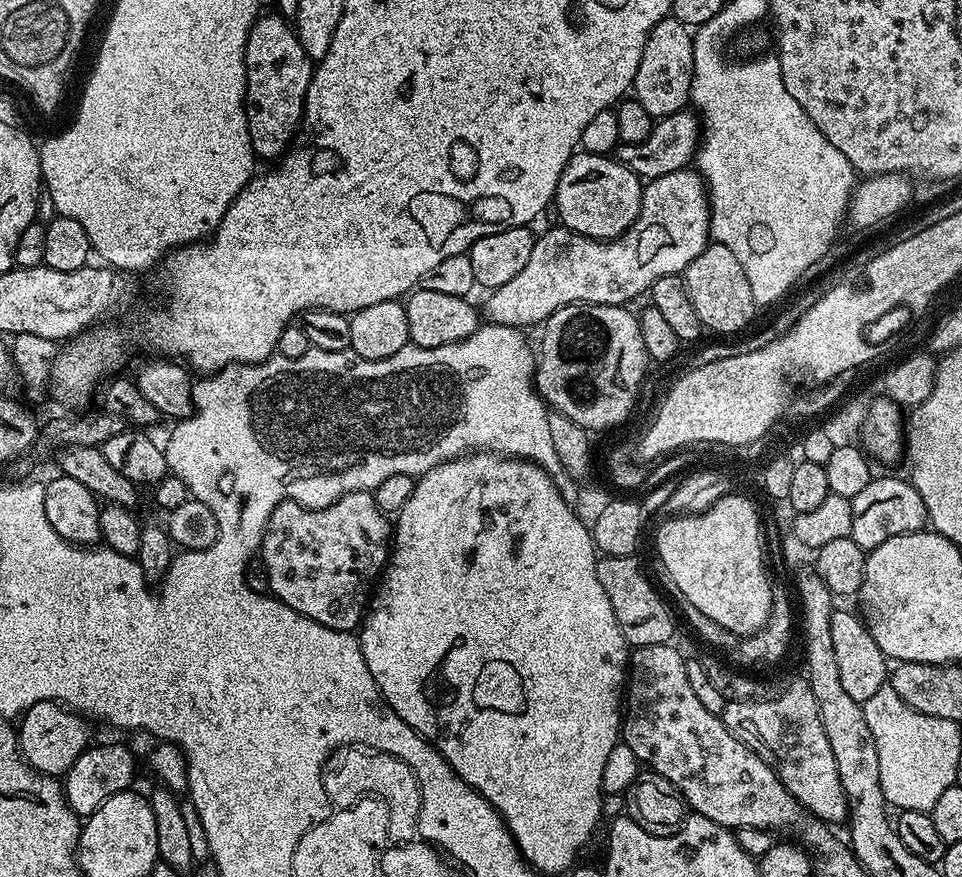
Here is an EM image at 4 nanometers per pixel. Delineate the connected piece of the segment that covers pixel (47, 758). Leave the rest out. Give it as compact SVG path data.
M55 700L38 702L30 706L27 712L23 713L20 722L21 724L18 724L20 755L30 767L44 773L45 776L63 777L70 770L70 766L74 766L74 762L85 748L89 747L89 721L81 713L69 710L65 705L57 704Z

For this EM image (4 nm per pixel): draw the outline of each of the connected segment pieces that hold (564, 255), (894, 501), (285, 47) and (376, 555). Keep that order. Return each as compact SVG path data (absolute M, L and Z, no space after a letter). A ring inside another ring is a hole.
M683 168L674 174L662 174L662 178L654 178L647 181L643 185L644 193L642 194L642 202L638 210L638 218L629 228L615 240L592 240L588 236L579 236L577 232L570 232L563 226L555 226L549 232L539 233L534 242L534 250L530 250L530 262L526 262L526 266L522 266L522 274L514 274L514 278L510 278L510 282L506 282L506 286L498 286L491 289L487 293L488 301L482 306L482 316L489 324L501 324L502 326L510 326L511 328L523 329L524 324L543 325L548 317L553 316L560 308L565 308L571 304L619 304L627 305L627 300L632 300L635 296L640 296L651 289L654 282L658 282L658 278L663 276L679 276L685 268L690 266L690 262L694 262L694 258L698 258L698 254L702 254L702 250L709 243L710 233L708 230L708 219L710 218L711 210L708 208L708 190L704 182L704 177L699 171Z
M877 475L862 491L851 501L853 508L853 528L851 538L862 546L862 550L867 554L873 552L882 542L890 538L898 538L902 534L911 532L922 532L929 527L928 511L926 502L922 502L922 494L913 486L911 479L900 476L880 476Z
M279 14L257 15L246 38L244 65L248 94L244 113L252 139L252 151L261 161L279 161L288 151L303 119L306 90L312 81L314 61L302 50L295 27Z
M347 492L346 495L338 498L333 504L325 508L307 508L306 505L299 504L295 498L289 498L284 500L270 514L260 548L264 552L264 557L266 557L266 570L268 572L266 575L266 587L274 590L274 594L280 592L279 595L287 601L286 606L290 606L298 614L302 614L327 628L352 632L361 627L366 615L366 609L370 604L370 593L373 591L378 577L383 573L390 559L390 520L377 506L376 497L372 492Z

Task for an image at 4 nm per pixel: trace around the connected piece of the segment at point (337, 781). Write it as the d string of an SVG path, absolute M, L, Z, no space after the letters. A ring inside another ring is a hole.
M348 746L337 751L324 771L324 789L336 810L352 811L371 796L379 797L389 809L387 839L394 844L411 843L419 833L423 789L412 768L385 752Z

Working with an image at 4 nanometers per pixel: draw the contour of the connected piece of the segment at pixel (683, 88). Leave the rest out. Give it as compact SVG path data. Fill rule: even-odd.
M669 14L662 22L654 26L654 30L648 32L646 46L642 50L642 58L638 62L638 74L634 78L631 91L634 98L643 108L646 114L654 118L669 116L681 111L689 103L692 94L692 75L694 74L694 50L692 49L693 33L680 20L675 20L675 15Z

